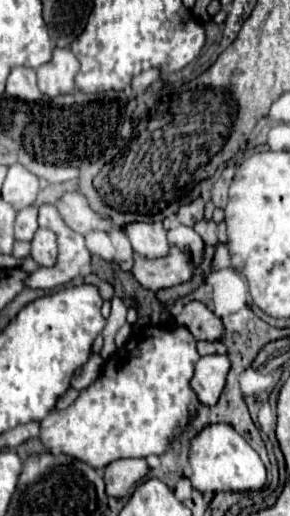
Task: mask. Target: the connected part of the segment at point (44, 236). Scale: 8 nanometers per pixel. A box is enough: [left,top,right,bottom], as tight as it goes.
[31,228,57,268]

